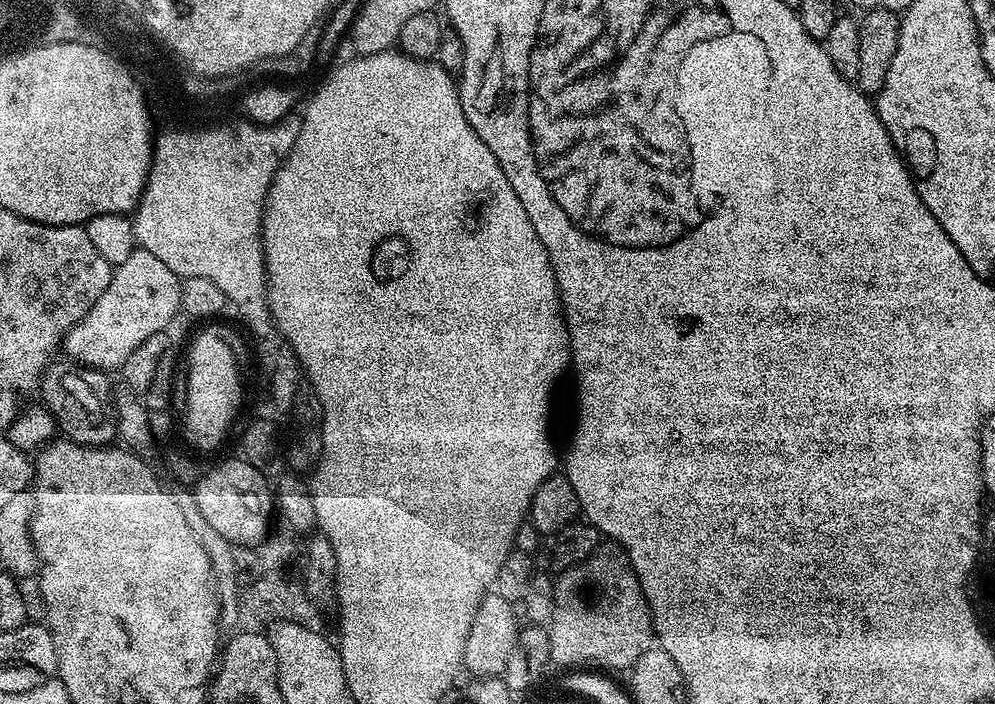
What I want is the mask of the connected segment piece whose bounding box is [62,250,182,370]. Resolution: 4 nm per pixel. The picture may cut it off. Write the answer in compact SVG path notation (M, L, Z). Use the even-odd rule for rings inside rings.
M137 250L126 262L115 265L110 286L102 290L102 298L68 331L62 341L62 352L69 361L88 368L119 369L154 334L165 331L180 307L181 277L165 266L154 254Z

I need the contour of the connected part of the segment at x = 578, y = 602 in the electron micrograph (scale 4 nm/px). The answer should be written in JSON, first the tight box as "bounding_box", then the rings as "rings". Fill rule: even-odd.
{"bounding_box":[552,542,654,674],"rings":[[[610,542],[601,543],[591,556],[579,562],[584,565],[583,571],[563,577],[563,583],[560,583],[559,613],[552,629],[552,652],[555,652],[556,660],[563,661],[563,664],[597,665],[612,674],[623,673],[654,646],[652,615],[642,594],[642,586],[636,587],[628,570],[627,558],[618,546]]]}

